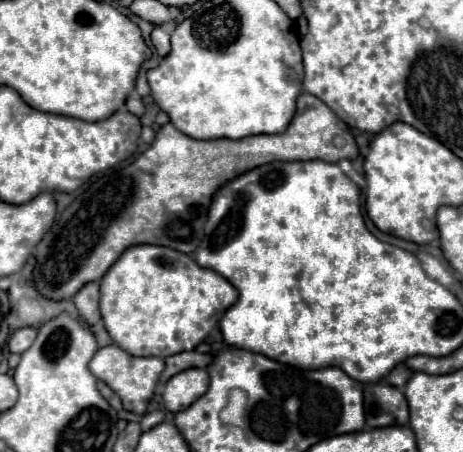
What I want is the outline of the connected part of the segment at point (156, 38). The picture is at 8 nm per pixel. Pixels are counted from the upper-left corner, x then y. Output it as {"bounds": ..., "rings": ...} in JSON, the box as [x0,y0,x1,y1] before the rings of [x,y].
{"bounds":[151,27,171,57],"rings":[[[153,27],[153,31],[151,31],[151,43],[155,45],[155,49],[157,49],[157,53],[161,57],[165,57],[165,53],[169,53],[169,49],[171,49],[171,45],[169,45],[169,33],[163,27]]]}

